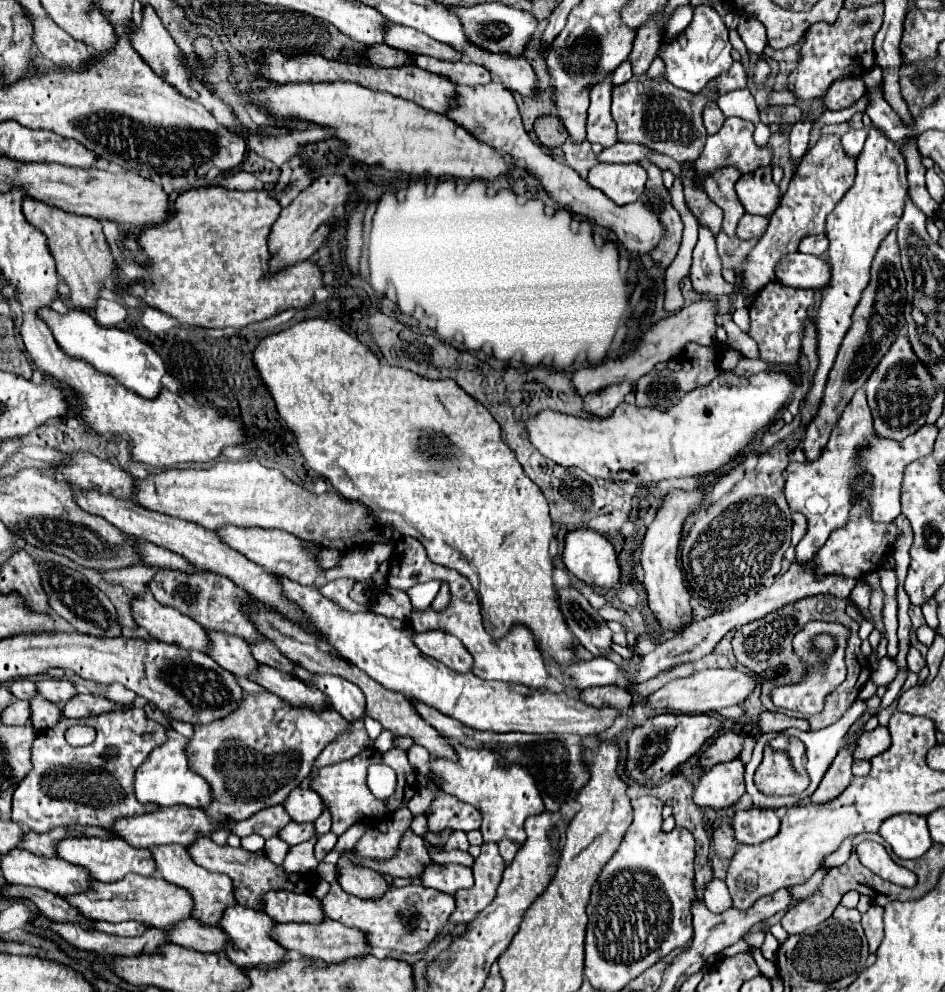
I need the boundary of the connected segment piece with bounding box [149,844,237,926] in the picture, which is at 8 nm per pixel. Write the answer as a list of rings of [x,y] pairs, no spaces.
[[[169,844],[169,846],[151,846],[149,850],[153,852],[153,858],[155,858],[155,864],[157,864],[159,874],[165,880],[169,880],[171,884],[177,884],[177,886],[185,888],[193,896],[193,902],[195,902],[193,918],[201,920],[203,924],[217,926],[217,920],[221,920],[221,912],[225,912],[225,908],[237,904],[237,900],[233,896],[233,884],[231,884],[229,876],[215,874],[215,872],[209,872],[209,870],[197,866],[191,860],[187,848],[177,846],[177,844]]]

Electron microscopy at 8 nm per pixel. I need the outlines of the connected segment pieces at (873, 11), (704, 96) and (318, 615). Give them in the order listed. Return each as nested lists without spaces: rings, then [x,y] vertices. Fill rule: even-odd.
[[[883,4],[847,10],[843,7],[835,24],[817,22],[807,30],[807,40],[801,48],[799,66],[789,76],[789,90],[795,92],[797,98],[819,98],[825,90],[839,78],[859,76],[875,64],[873,52],[873,36],[881,28],[883,22]]]
[[[733,62],[729,72],[723,72],[723,76],[717,76],[705,92],[685,92],[683,88],[673,88],[665,76],[659,76],[655,80],[643,76],[633,76],[629,82],[619,84],[613,88],[613,102],[611,102],[611,116],[617,124],[617,140],[619,142],[637,142],[651,150],[657,150],[661,154],[667,154],[681,162],[695,162],[697,154],[703,150],[707,132],[701,120],[701,112],[705,104],[717,102],[719,96],[745,88],[747,86],[747,74],[741,66],[741,62]]]
[[[281,578],[285,596],[297,602],[309,620],[317,626],[321,634],[329,638],[341,658],[349,660],[357,668],[365,670],[373,680],[385,688],[407,696],[413,702],[423,702],[439,712],[461,720],[461,724],[473,730],[493,730],[493,732],[557,732],[557,734],[577,734],[593,736],[607,730],[619,716],[617,710],[605,708],[597,710],[579,700],[579,696],[565,692],[563,686],[549,676],[543,688],[527,688],[521,684],[489,682],[473,674],[457,674],[445,664],[425,656],[417,644],[413,644],[414,630],[405,621],[385,618],[375,612],[343,612],[337,604],[319,594],[313,586],[301,586],[287,578]]]

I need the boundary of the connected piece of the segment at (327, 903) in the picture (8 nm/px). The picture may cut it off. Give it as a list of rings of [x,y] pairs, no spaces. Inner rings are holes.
[[[320,862],[317,874],[331,886],[329,894],[321,900],[325,916],[345,926],[363,930],[371,946],[379,946],[385,950],[399,950],[409,954],[425,950],[435,940],[439,930],[449,922],[449,916],[455,908],[455,896],[425,888],[421,884],[409,884],[405,888],[397,888],[391,884],[391,890],[385,896],[377,900],[363,900],[347,894],[337,884],[336,865]]]

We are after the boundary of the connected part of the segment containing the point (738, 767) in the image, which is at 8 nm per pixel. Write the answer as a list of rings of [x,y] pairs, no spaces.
[[[737,758],[709,768],[693,792],[699,806],[727,808],[745,794],[745,764]]]

